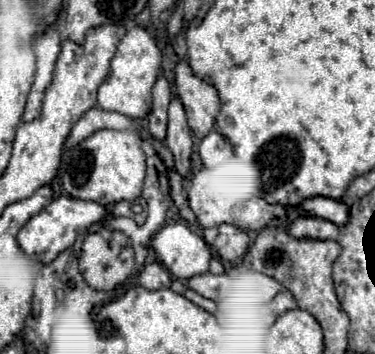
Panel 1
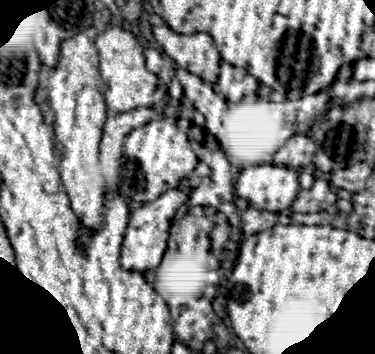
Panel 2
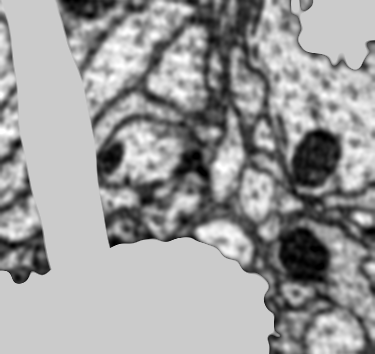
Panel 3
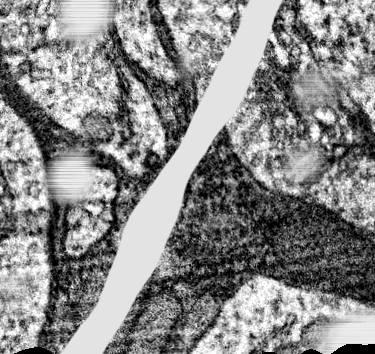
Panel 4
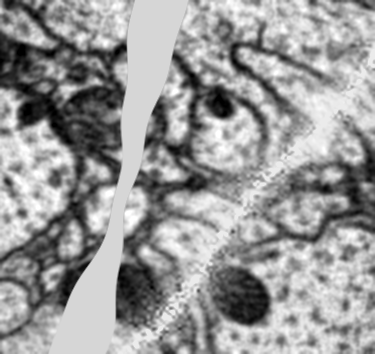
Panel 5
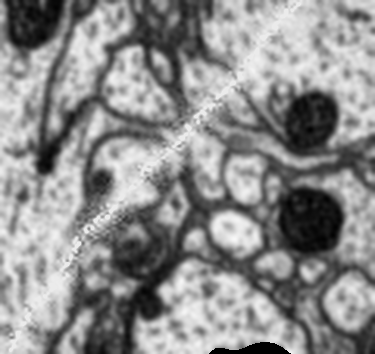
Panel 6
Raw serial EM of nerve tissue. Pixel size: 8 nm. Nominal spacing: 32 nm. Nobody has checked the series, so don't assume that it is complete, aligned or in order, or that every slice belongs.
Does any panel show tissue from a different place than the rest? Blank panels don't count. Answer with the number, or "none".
4

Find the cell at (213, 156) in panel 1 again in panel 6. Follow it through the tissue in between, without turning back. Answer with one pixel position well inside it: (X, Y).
(238, 107)

